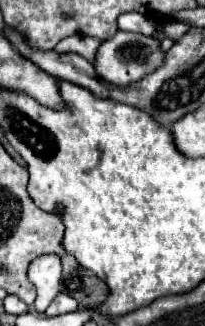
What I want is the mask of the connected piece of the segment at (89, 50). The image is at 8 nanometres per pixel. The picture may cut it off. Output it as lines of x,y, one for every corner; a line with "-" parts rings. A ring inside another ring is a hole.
73,35
73,37
65,37
65,39
61,39
61,41
57,43
55,51
77,51
77,53
81,53
83,57
87,57
89,61
93,61
99,43
101,43
101,41
95,39
95,37

